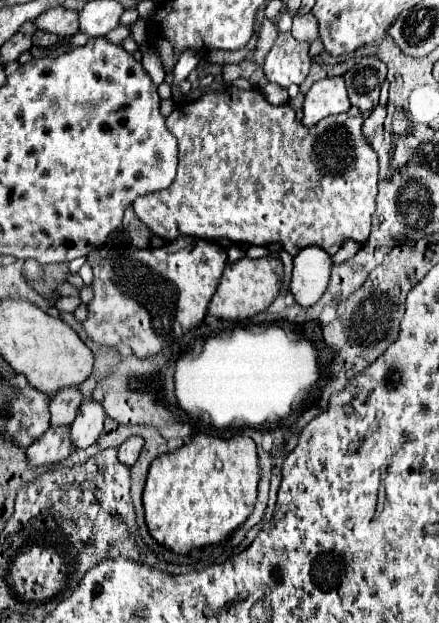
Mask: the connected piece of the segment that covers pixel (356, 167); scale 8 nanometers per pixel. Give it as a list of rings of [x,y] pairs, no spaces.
[[[231,86],[229,90],[219,92],[219,94],[217,92],[203,94],[199,100],[175,108],[171,112],[171,116],[167,118],[167,128],[169,128],[169,132],[173,132],[173,136],[177,138],[177,144],[179,144],[179,168],[177,168],[177,176],[175,176],[173,184],[167,190],[137,198],[133,202],[133,210],[139,216],[139,220],[145,226],[149,226],[149,230],[163,240],[171,240],[171,238],[177,238],[183,234],[183,236],[201,238],[201,240],[227,238],[231,242],[245,242],[245,244],[255,244],[255,246],[269,246],[271,242],[277,242],[291,256],[297,256],[307,246],[319,246],[329,256],[333,256],[345,238],[353,238],[355,242],[365,244],[371,234],[371,218],[375,214],[375,200],[377,200],[377,154],[365,140],[361,126],[363,126],[361,116],[349,118],[347,114],[341,114],[341,116],[329,116],[329,118],[321,120],[317,126],[305,128],[301,122],[297,122],[295,112],[287,104],[281,104],[281,106],[269,104],[265,100],[265,96],[261,94],[261,90],[257,90],[257,88],[241,90],[237,86]]]

